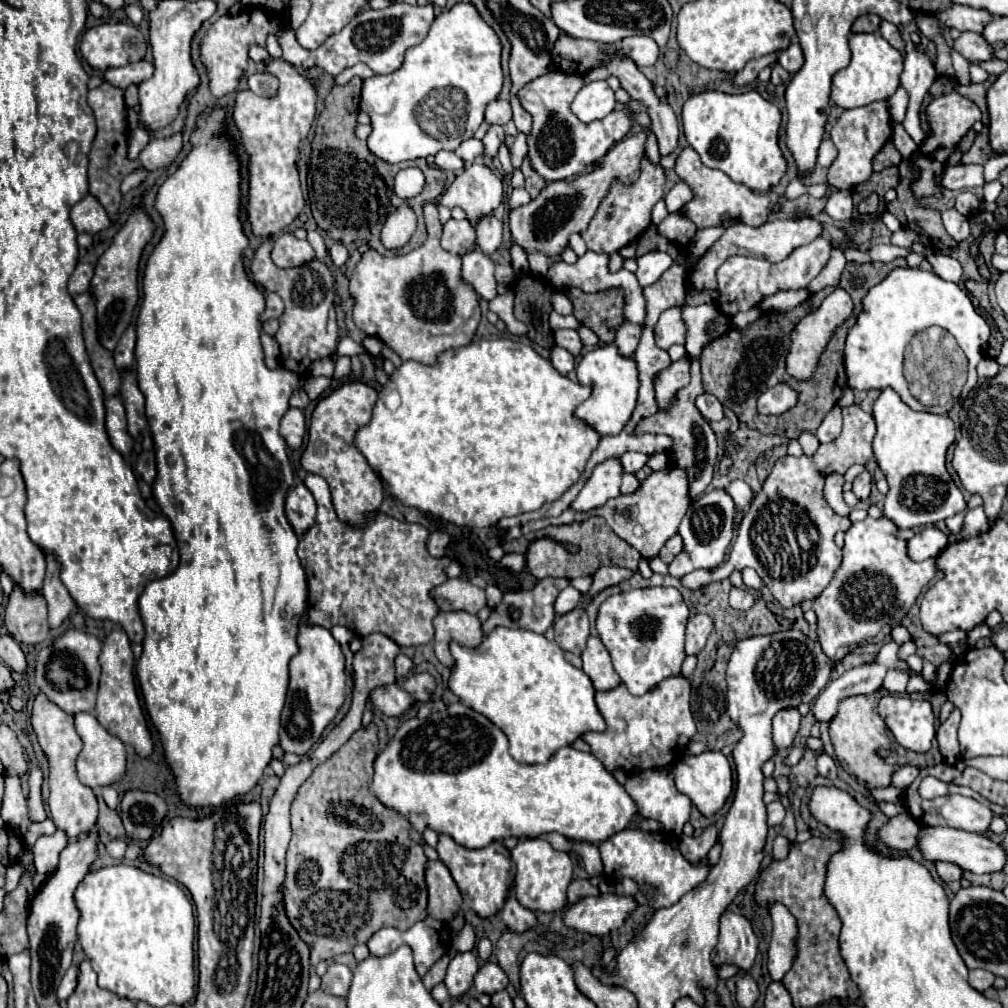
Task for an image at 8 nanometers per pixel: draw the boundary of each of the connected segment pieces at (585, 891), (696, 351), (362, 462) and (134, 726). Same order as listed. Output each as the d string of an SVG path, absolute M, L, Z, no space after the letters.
M577 879L569 885L569 891L567 891L567 899L569 903L577 903L585 897L591 897L591 895L599 895L599 889L595 885L589 883L589 879Z
M683 305L681 307L683 313L683 321L687 325L687 355L691 357L699 357L703 347L723 335L727 331L727 327L717 325L717 317L719 317L719 309L713 305L699 305L699 307L691 307L691 305Z
M347 381L327 397L319 399L309 425L309 443L301 457L307 473L323 477L333 495L333 505L341 521L349 525L363 525L365 515L377 511L383 501L383 483L369 467L367 459L353 447L353 437L361 425L371 421L371 409L377 401L377 391L361 381Z
M113 631L107 635L105 643L103 643L103 651L101 651L101 681L99 681L99 695L97 695L97 721L115 737L119 737L123 743L131 745L137 755L141 757L149 757L153 753L153 739L151 739L151 731L147 727L147 719L143 715L139 697L137 697L137 689L135 689L135 677L133 677L133 653L129 647L129 639L125 635L125 631Z

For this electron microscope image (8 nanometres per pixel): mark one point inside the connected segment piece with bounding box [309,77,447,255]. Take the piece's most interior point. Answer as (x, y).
(353, 192)

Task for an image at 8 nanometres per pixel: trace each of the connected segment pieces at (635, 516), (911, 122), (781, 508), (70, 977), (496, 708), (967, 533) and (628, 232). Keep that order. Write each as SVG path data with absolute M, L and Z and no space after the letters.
M665 467L645 477L639 489L631 495L619 495L607 501L603 507L587 511L587 513L575 513L573 509L567 509L559 517L545 517L539 521L531 521L531 531L543 529L547 525L569 525L573 521L585 521L591 515L601 515L623 541L627 541L633 549L637 549L643 559L649 559L649 557L655 557L659 549L677 533L679 521L683 519L687 507L689 507L687 473L677 467Z
M921 49L907 53L905 69L901 73L901 87L909 95L909 105L907 105L907 115L903 119L903 127L917 145L921 145L925 141L925 133L923 133L921 121L919 121L921 103L923 103L929 87L933 85L935 77L937 77L935 67Z
M851 405L843 409L843 431L835 441L819 445L813 457L787 455L779 459L737 531L729 561L715 571L697 569L685 575L681 579L683 585L687 589L699 589L711 581L727 579L733 569L741 571L743 567L753 567L783 607L793 607L805 599L815 599L831 583L831 577L843 559L833 537L837 531L847 531L851 527L847 517L837 515L827 505L823 495L825 475L833 471L845 473L855 463L865 465L873 457L873 435L875 419L859 405Z
M71 965L69 971L65 973L61 985L59 985L59 991L57 991L57 997L59 1001L65 1001L77 987L77 977L79 977L79 967L77 965Z
M495 627L477 647L463 647L451 641L449 649L455 659L447 681L449 689L463 701L463 705L471 705L471 709L483 713L491 723L503 729L509 739L509 753L515 761L545 763L557 749L571 745L585 731L605 729L605 721L595 705L591 679L583 673L583 669L575 669L563 659L563 649L555 641L547 641L543 635L525 629Z
M977 507L977 509L969 509L967 511L967 517L965 517L965 525L963 525L963 531L961 535L949 535L949 541L957 541L957 539L969 539L973 535L979 535L981 531L987 531L987 517L983 513L983 507Z
M647 155L641 157L641 175L633 183L621 183L619 179L611 181L603 201L599 203L599 209L595 211L595 217L589 221L587 229L581 233L583 241L587 243L587 249L597 253L615 253L629 243L637 241L643 231L651 223L651 209L653 205L665 195L665 171L657 163L651 163Z

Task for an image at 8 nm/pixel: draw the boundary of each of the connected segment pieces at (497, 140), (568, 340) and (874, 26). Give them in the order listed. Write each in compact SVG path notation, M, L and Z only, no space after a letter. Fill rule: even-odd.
M491 125L491 129L487 131L487 135L483 137L483 147L485 147L485 157L495 159L499 153L501 143L505 141L505 133L501 125Z
M559 329L559 331L555 331L555 343L559 347L567 349L575 357L581 355L581 351L583 351L583 343L581 343L581 339L579 339L575 329Z
M873 13L861 15L861 17L855 19L851 31L853 31L853 33L861 33L861 31L865 31L865 33L875 33L875 31L879 29L879 23L881 23L881 19L879 19L877 15L873 15Z

